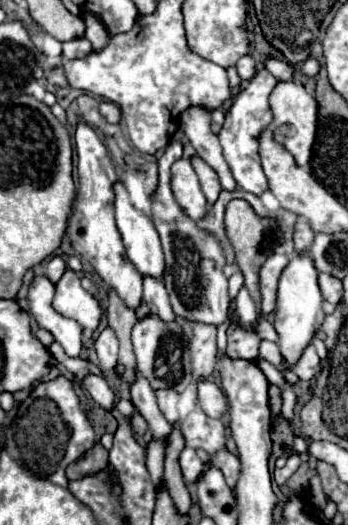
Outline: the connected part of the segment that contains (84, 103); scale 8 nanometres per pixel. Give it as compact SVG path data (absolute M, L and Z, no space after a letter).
M79 95L77 97L77 105L79 105L79 111L81 111L81 117L85 123L89 125L95 125L99 127L103 117L99 113L99 99L93 97L93 95Z

